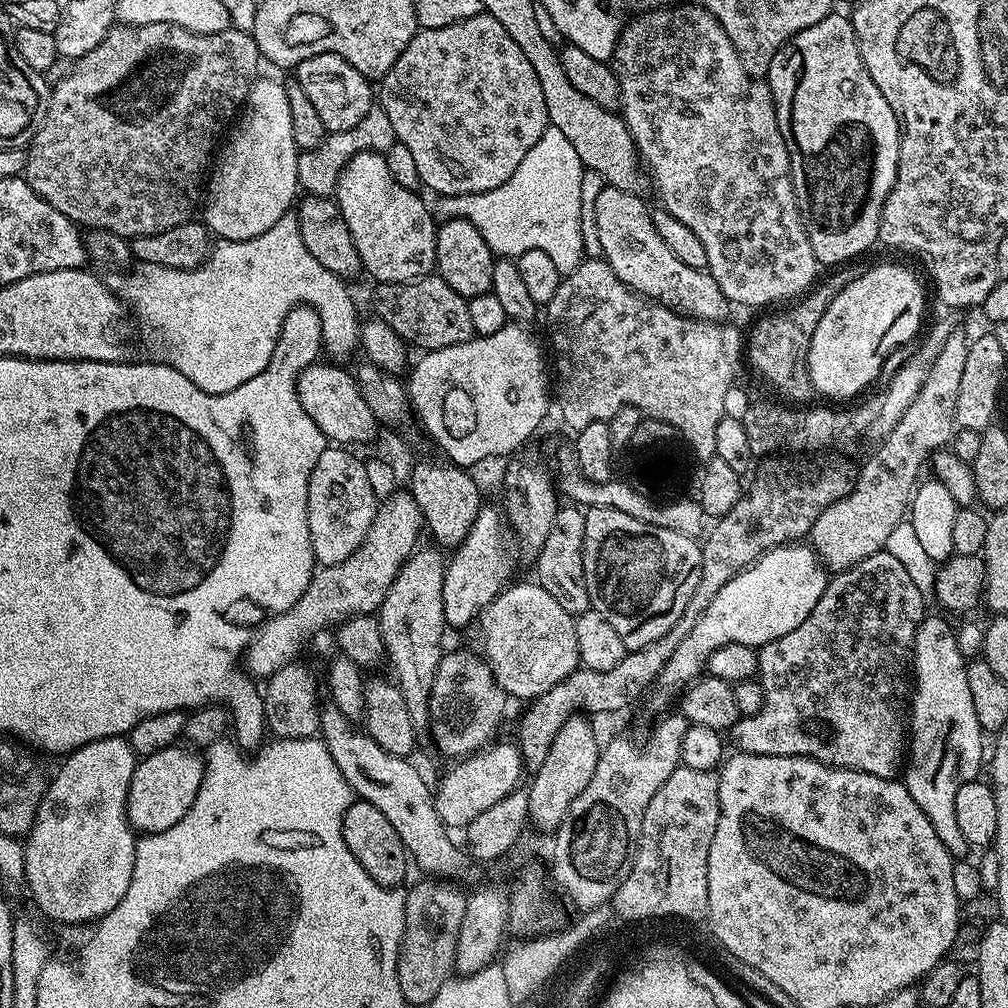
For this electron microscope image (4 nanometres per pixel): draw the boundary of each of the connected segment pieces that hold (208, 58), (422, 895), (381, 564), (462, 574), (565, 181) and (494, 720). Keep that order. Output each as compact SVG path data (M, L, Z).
M166 22L117 23L108 31L106 38L102 38L102 42L98 42L98 46L90 50L90 54L81 56L69 67L72 69L57 84L55 81L52 97L48 100L46 118L38 134L26 148L28 161L22 173L23 179L27 180L34 194L50 202L50 206L54 206L58 214L66 214L66 218L70 218L73 224L84 230L113 232L119 236L131 238L142 234L162 234L162 230L170 230L170 226L189 223L195 217L192 216L195 212L197 215L198 205L202 200L202 185L205 183L210 161L218 148L216 139L220 135L221 137L225 135L224 127L232 119L232 123L237 119L242 105L248 99L248 91L252 89L253 82L258 79L259 72L256 71L259 70L260 64L262 65L262 57L252 35L239 32L237 28L231 26L214 34L198 34Z
M422 878L406 892L406 910L404 911L404 937L400 943L400 957L398 958L398 986L402 986L402 994L407 998L409 1005L428 1004L436 995L445 991L446 985L453 975L456 966L456 947L458 946L458 930L462 930L462 917L466 915L466 902L468 901L465 889L460 889L459 883L448 878Z
M397 490L377 507L376 517L362 546L358 546L358 550L350 554L346 562L317 567L302 598L298 598L298 602L294 602L290 610L279 612L277 616L268 616L255 629L242 657L243 667L256 678L273 676L299 657L296 655L299 654L300 647L315 632L328 627L331 629L350 616L375 613L386 598L398 570L402 570L404 563L421 543L420 531L423 533L425 528L424 514L411 491Z
M481 507L478 518L474 518L470 534L451 553L452 560L450 556L444 565L442 610L445 625L449 629L464 628L471 620L472 623L479 621L480 615L513 579L512 548L514 552L517 542L505 513L499 507L496 508Z
M550 126L502 186L478 194L441 196L439 215L463 218L478 226L493 254L515 258L526 254L526 250L543 250L560 273L567 274L586 259L582 242L582 178L585 171L578 153L562 135L562 130Z
M452 652L440 657L438 662L438 674L434 674L434 686L430 690L430 706L428 707L430 713L430 737L436 743L436 748L444 756L456 756L452 758L463 758L472 755L473 752L481 751L493 739L492 735L496 732L496 727L500 724L500 719L504 716L504 700L506 701L506 693L497 682L495 674L492 673L492 668L489 666L487 659L483 655L477 654L475 656L472 652Z

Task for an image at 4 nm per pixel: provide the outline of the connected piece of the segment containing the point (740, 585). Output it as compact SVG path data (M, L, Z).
M804 542L783 544L781 548L772 548L769 552L759 556L749 568L739 572L734 578L730 578L730 582L726 582L726 586L722 586L722 590L718 590L714 602L710 602L710 606L706 606L706 614L702 614L702 618L698 618L694 630L690 630L690 634L686 634L686 638L682 638L678 650L674 650L674 654L670 654L670 660L666 662L660 674L658 688L661 688L666 695L675 697L692 681L700 679L710 654L714 654L714 650L727 644L741 644L747 648L759 649L765 644L790 634L790 630L798 630L798 626L802 626L802 622L806 622L806 618L810 618L810 610L814 610L814 606L818 606L818 598L822 598L829 579L828 569L820 563L814 549Z

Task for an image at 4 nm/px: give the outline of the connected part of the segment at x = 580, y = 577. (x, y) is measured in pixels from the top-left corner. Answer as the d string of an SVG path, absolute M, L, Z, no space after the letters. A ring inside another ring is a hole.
M561 506L554 518L554 526L550 526L550 535L546 537L546 542L542 542L540 553L534 557L535 579L573 617L582 615L590 608L586 594L586 570L582 566L585 538L584 512L576 506Z

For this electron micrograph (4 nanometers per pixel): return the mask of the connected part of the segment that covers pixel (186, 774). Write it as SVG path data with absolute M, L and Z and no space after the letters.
M180 747L158 750L158 754L150 754L137 763L128 787L128 821L137 833L170 830L170 826L182 822L186 810L194 806L198 786L202 786L204 777L204 756L191 747Z

